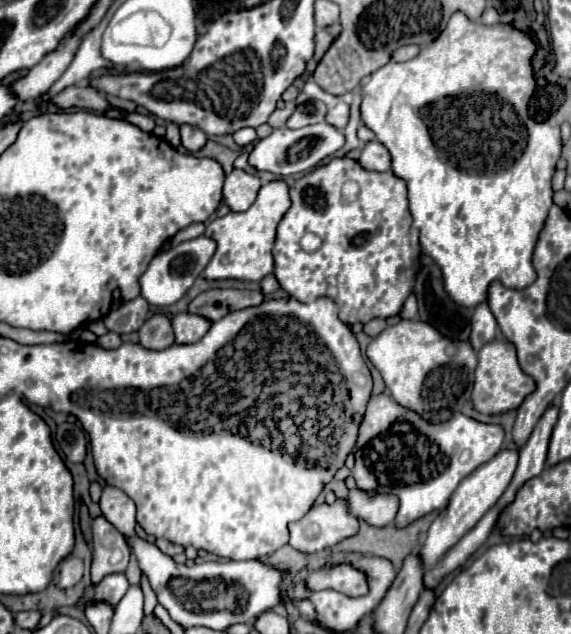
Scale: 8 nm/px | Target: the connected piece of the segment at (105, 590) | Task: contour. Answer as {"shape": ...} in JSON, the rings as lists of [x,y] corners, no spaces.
{"shape":[[[112,573],[112,575],[106,575],[104,581],[96,585],[96,591],[88,591],[88,589],[86,589],[84,599],[80,601],[78,607],[84,609],[84,603],[86,603],[88,599],[104,599],[104,601],[116,605],[116,603],[124,597],[128,585],[130,585],[130,583],[128,583],[128,579],[126,579],[124,573]]]}

